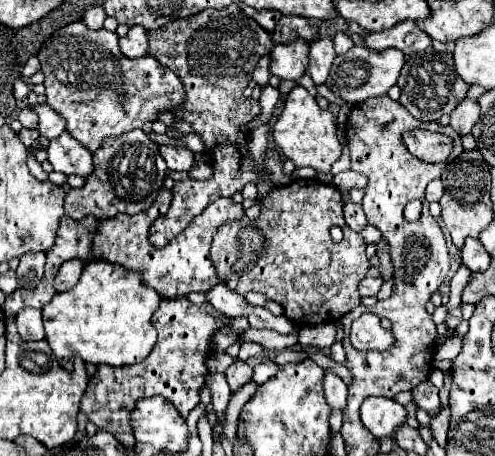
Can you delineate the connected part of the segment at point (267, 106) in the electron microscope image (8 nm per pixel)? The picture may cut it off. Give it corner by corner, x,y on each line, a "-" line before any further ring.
265,85
265,87
263,87
263,93
261,93
261,99
259,99
259,103
261,103
261,113
259,113
259,117
255,117
255,121
253,121
251,125
247,125
247,131
253,131
253,129
269,123
277,99
279,99
279,89
273,89
271,85

